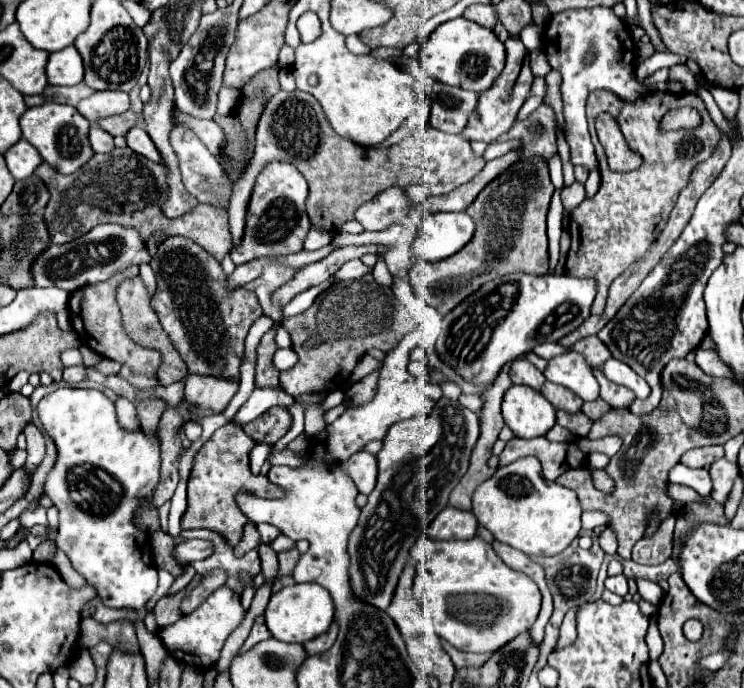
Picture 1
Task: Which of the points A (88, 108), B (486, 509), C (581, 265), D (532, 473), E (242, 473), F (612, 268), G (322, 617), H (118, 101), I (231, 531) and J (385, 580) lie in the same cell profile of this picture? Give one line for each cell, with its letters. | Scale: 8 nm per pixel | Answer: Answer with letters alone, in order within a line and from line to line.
A H
B D
C F
E I
G
J

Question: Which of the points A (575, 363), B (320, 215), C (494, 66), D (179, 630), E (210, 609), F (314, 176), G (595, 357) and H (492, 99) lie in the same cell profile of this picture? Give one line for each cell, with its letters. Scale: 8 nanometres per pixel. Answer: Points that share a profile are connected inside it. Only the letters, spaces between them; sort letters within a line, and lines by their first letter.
A
B F
C
D E
G
H

